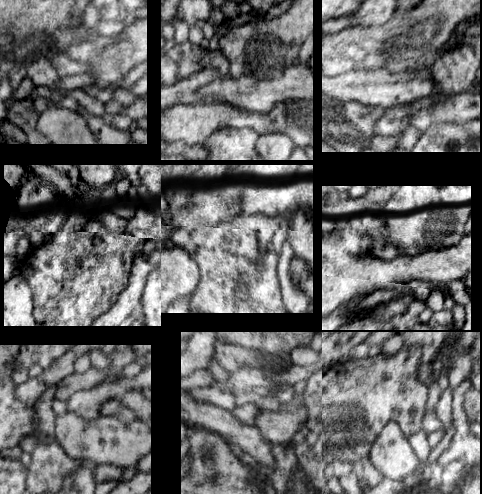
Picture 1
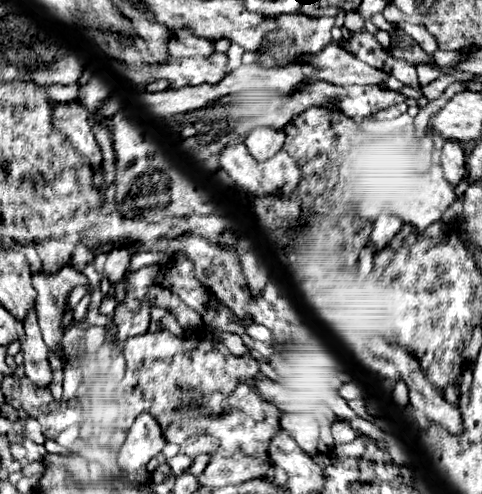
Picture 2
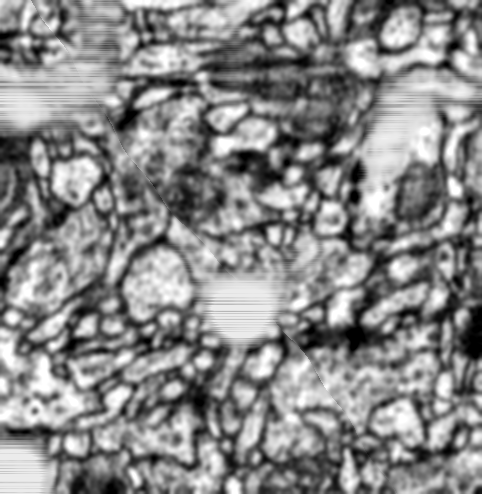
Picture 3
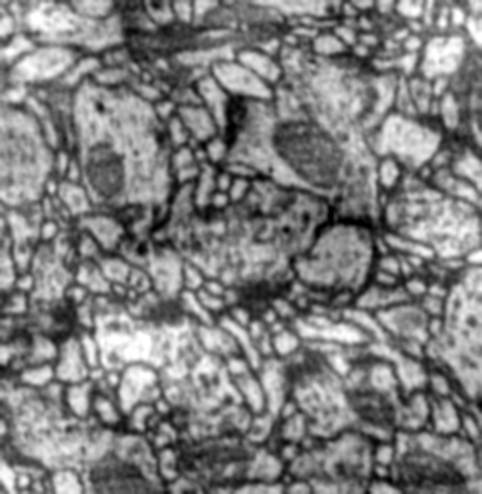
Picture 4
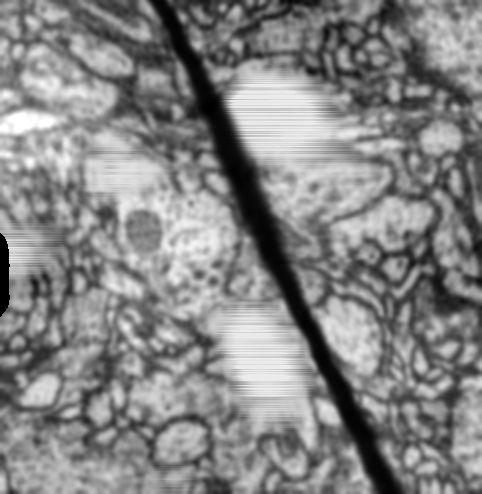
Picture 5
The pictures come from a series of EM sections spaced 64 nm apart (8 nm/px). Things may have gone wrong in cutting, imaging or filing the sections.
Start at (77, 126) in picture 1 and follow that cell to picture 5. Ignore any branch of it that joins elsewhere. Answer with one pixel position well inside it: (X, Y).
(442, 137)

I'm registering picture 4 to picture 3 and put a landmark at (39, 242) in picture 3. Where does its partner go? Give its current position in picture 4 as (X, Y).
(454, 196)

